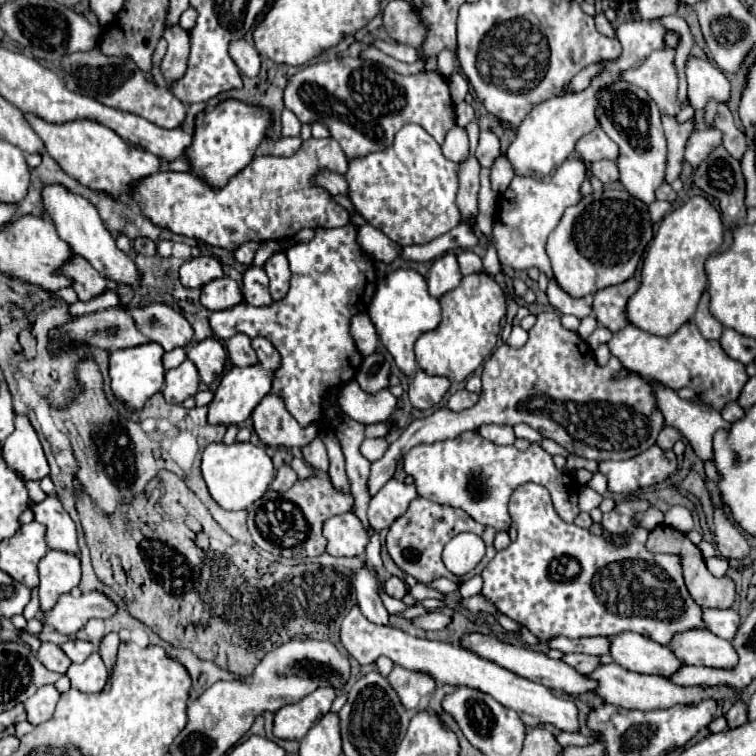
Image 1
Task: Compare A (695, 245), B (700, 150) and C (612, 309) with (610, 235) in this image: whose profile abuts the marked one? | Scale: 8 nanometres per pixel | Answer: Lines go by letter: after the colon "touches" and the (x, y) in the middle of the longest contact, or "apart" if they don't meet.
A: touches (648, 243)
B: apart
C: touches (612, 285)

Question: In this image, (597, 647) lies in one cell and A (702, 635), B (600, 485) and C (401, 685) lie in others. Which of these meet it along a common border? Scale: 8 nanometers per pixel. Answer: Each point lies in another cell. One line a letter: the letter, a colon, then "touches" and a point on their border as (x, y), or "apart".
A: apart
B: apart
C: apart

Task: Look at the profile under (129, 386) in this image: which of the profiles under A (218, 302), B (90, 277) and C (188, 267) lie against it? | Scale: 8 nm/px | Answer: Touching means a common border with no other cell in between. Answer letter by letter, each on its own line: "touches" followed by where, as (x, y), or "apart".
A: apart
B: apart
C: apart

